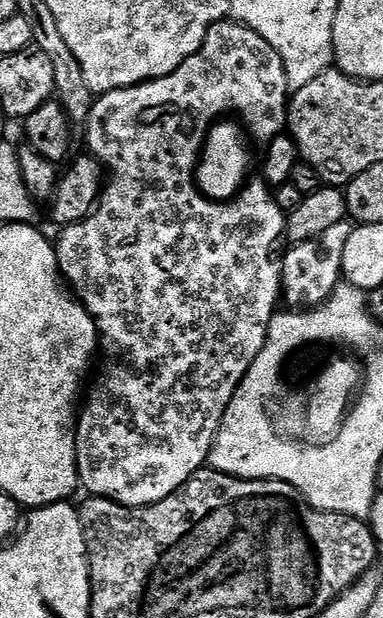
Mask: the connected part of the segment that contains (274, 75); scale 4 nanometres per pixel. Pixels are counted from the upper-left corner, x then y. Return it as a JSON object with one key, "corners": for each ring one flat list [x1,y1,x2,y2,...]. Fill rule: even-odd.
{"corners":[[225,19,212,26,201,49,170,75,156,81,132,85,129,89,115,89,95,98,92,113,86,122,87,152,107,170,110,180,103,186,99,202,92,212,79,225,63,226,59,230,60,241,55,242,56,258,63,280,71,286,84,310,96,321,100,374,97,375,92,390,91,385,87,390,86,400,79,410,76,423,76,466,80,484,85,490,89,489,87,492,91,496,105,497,119,505,129,505,132,509,153,505,181,489,198,470,209,464,212,444,216,441,222,419,242,379,250,371,254,359,258,359,259,352,267,341,271,319,278,312,276,304,281,304,282,301,280,240,284,241,286,237,286,213,279,209,274,199,269,200,268,205,251,205,248,201,240,201,241,199,233,199,227,203,211,201,201,193,196,183,196,167,200,163,200,154,204,151,209,129,225,115,239,118,243,128,251,136,253,133,256,137,273,139,287,130,289,100,290,90,282,55,278,55,278,51,274,51,274,47,270,47,270,43,262,39,262,35,235,19]]}

